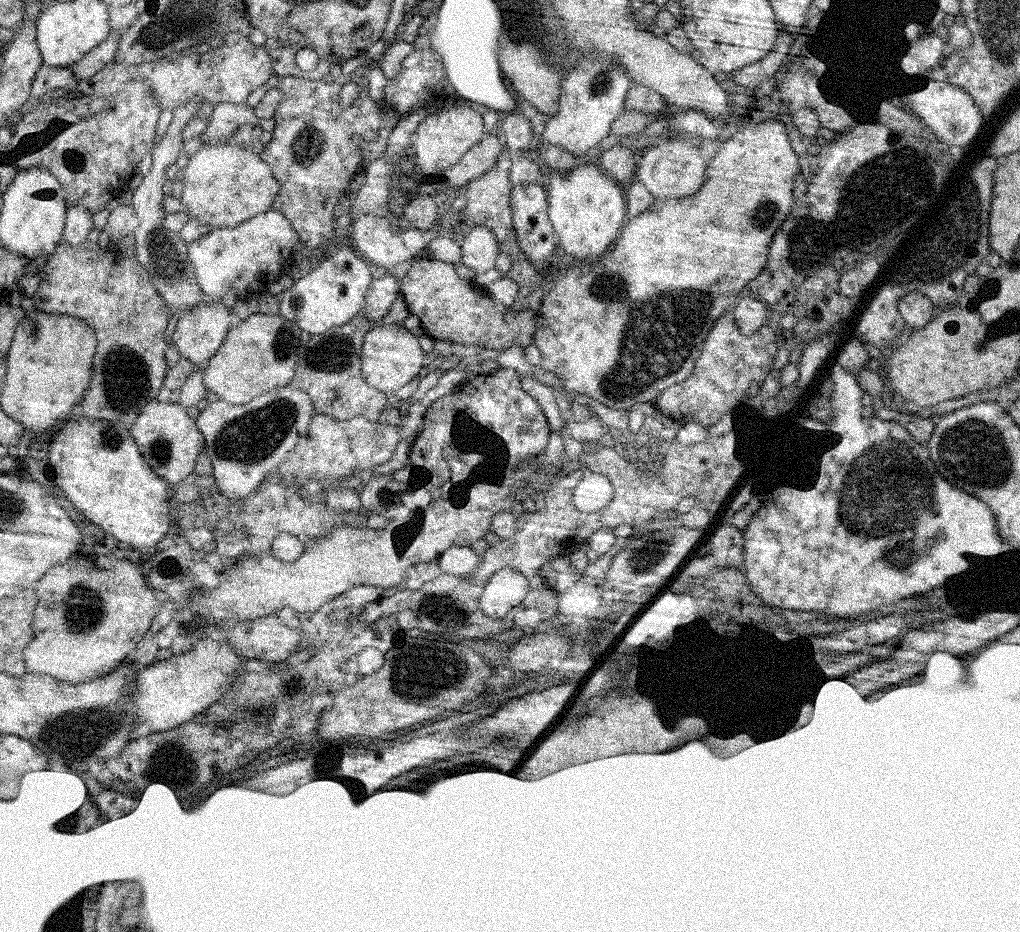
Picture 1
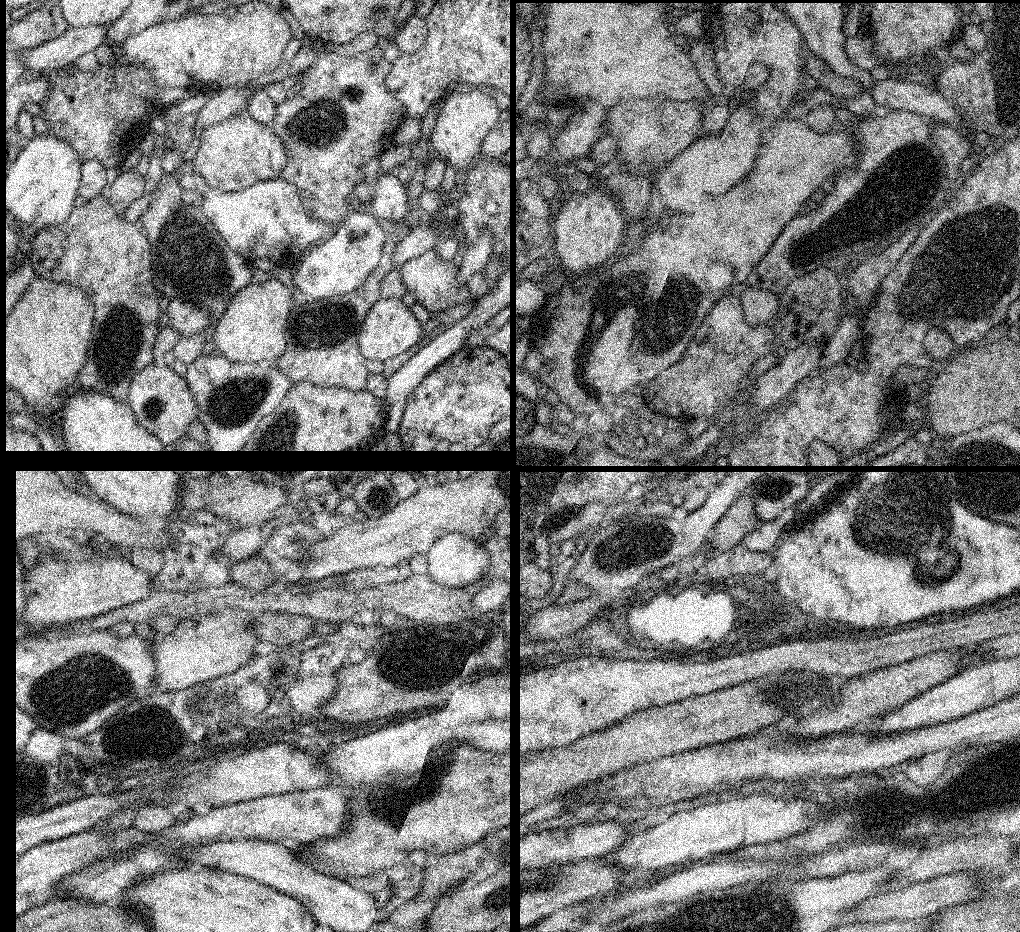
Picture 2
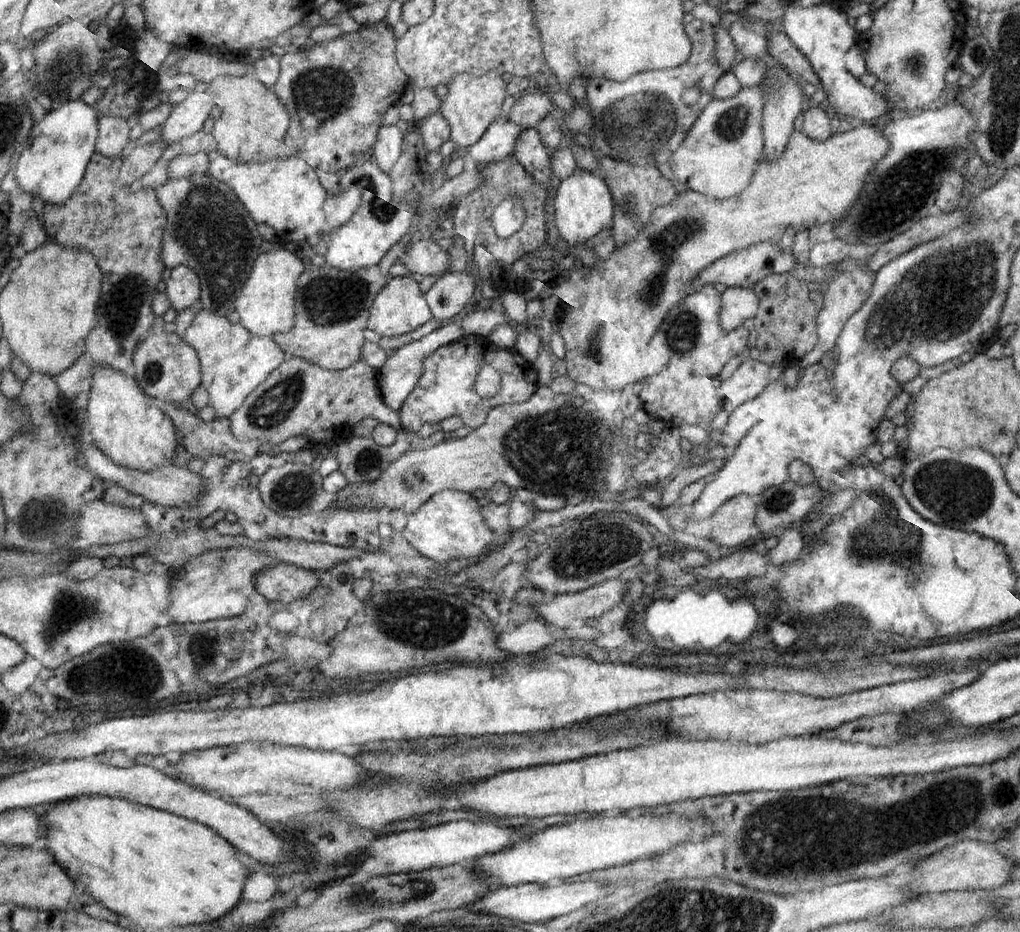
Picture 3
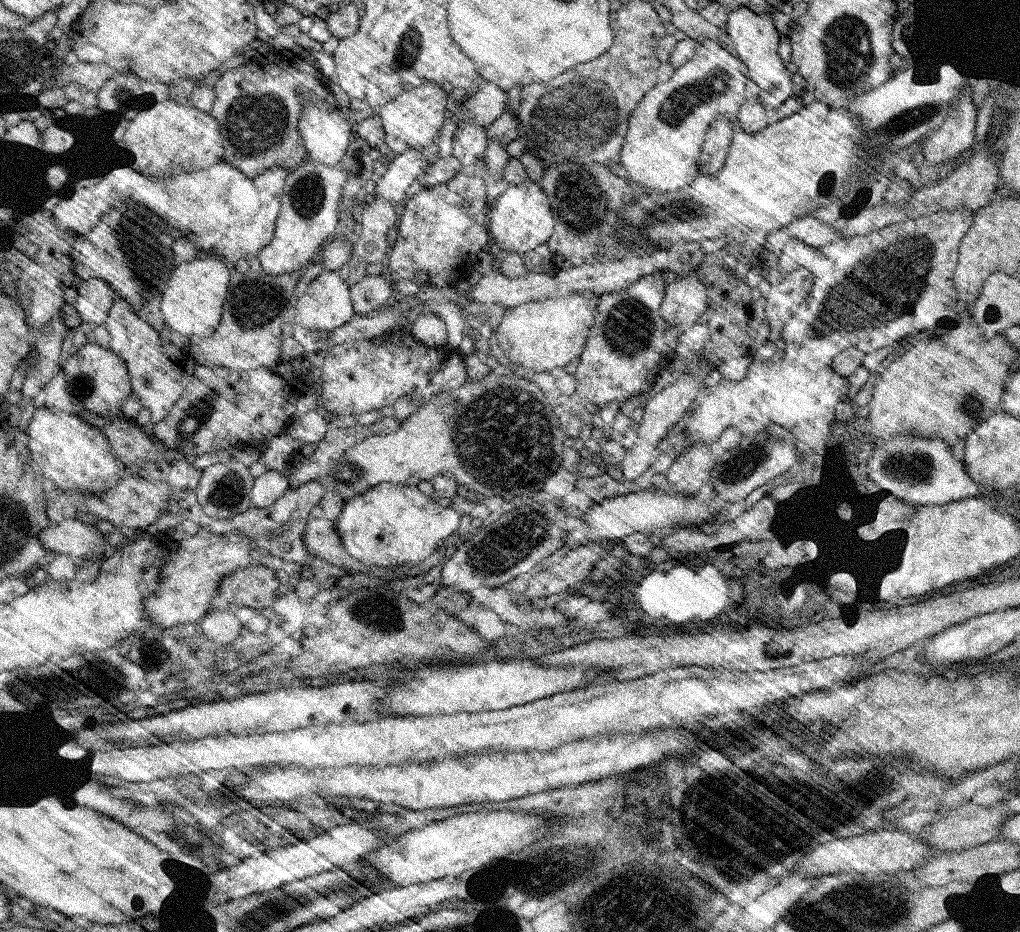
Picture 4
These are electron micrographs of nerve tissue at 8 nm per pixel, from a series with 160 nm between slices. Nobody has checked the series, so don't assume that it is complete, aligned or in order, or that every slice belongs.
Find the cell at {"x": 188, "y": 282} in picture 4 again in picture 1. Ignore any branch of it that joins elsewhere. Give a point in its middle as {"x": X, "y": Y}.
{"x": 260, "y": 355}

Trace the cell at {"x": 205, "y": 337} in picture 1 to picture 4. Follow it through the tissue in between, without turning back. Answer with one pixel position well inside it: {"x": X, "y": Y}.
{"x": 94, "y": 300}

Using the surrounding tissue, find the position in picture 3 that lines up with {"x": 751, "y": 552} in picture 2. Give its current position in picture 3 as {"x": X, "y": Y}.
{"x": 724, "y": 560}

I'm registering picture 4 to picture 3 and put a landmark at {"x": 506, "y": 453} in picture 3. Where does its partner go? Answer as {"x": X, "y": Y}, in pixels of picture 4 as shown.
{"x": 435, "y": 443}

